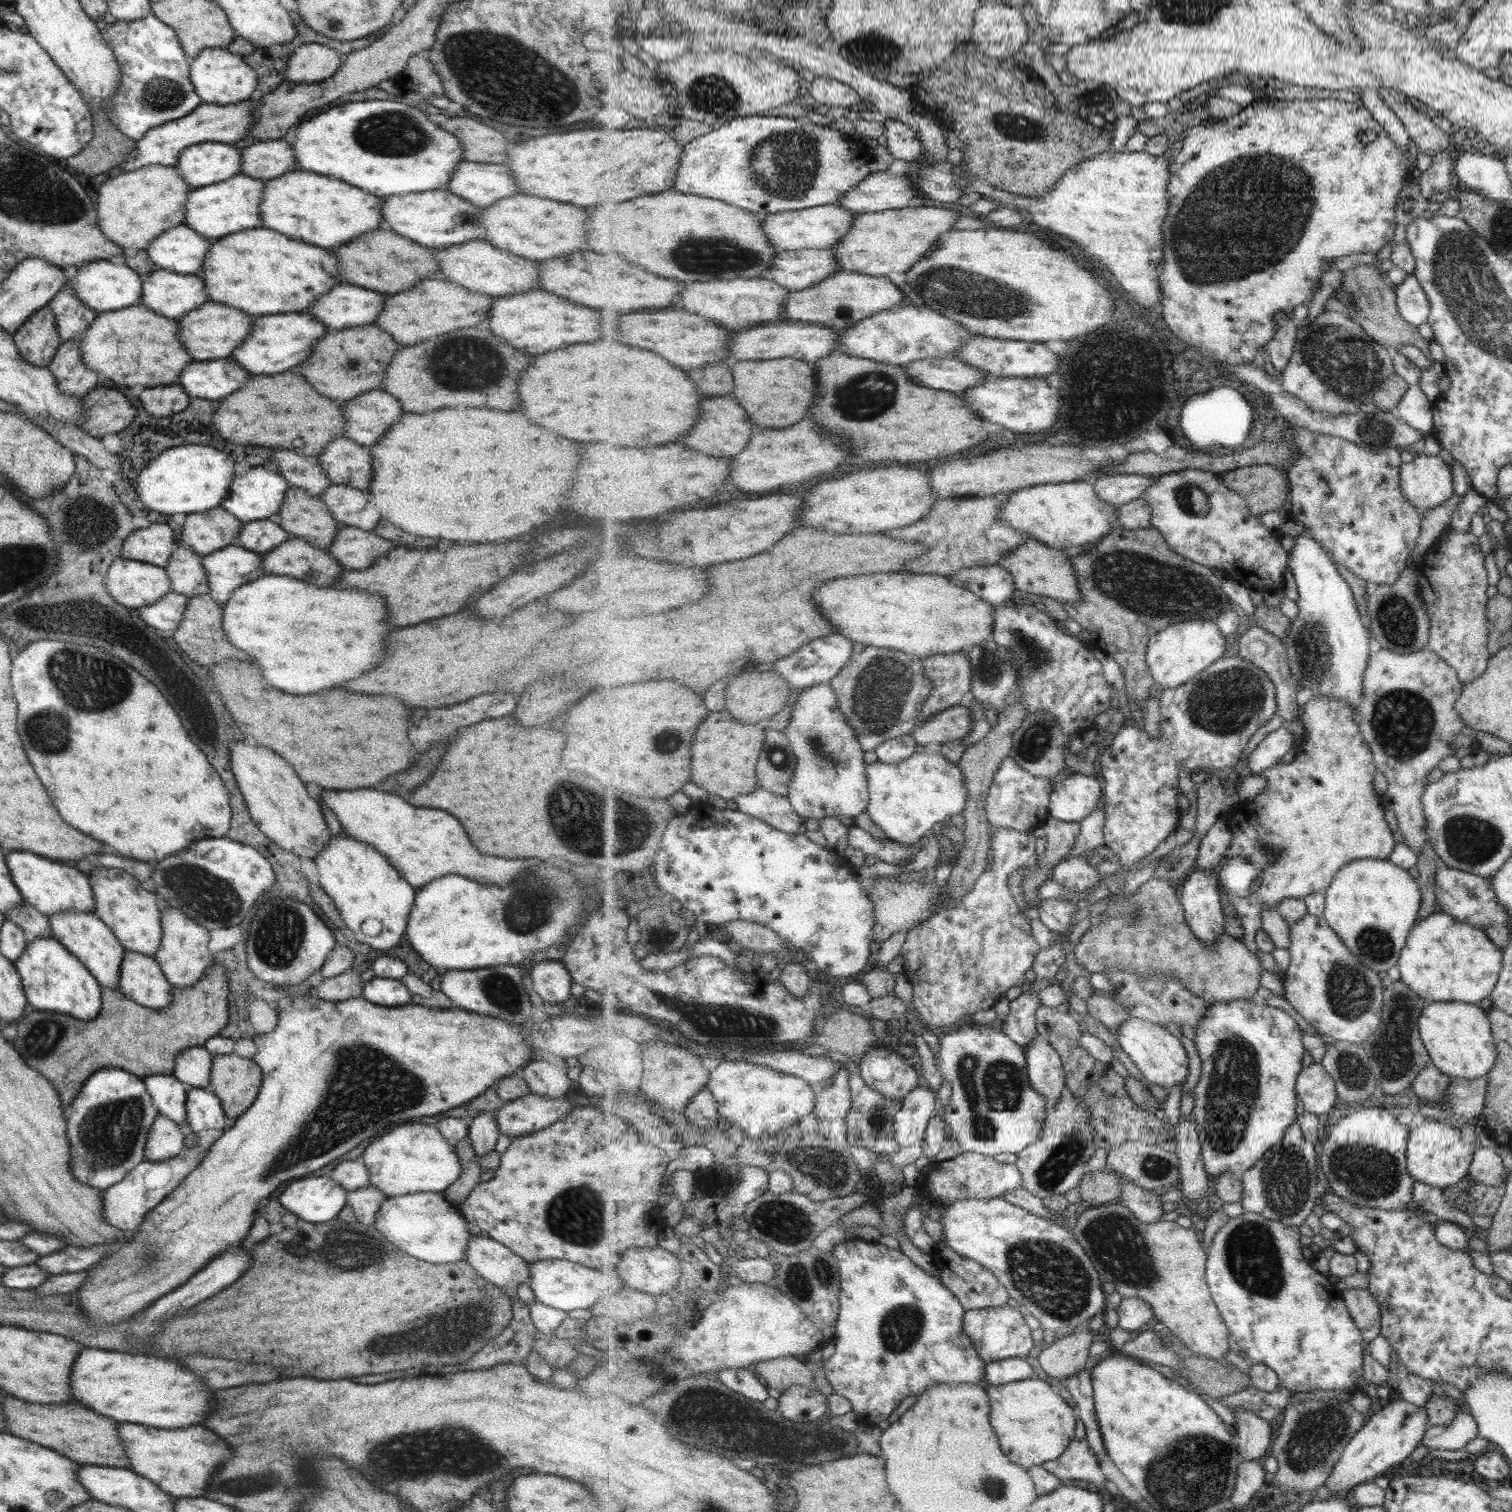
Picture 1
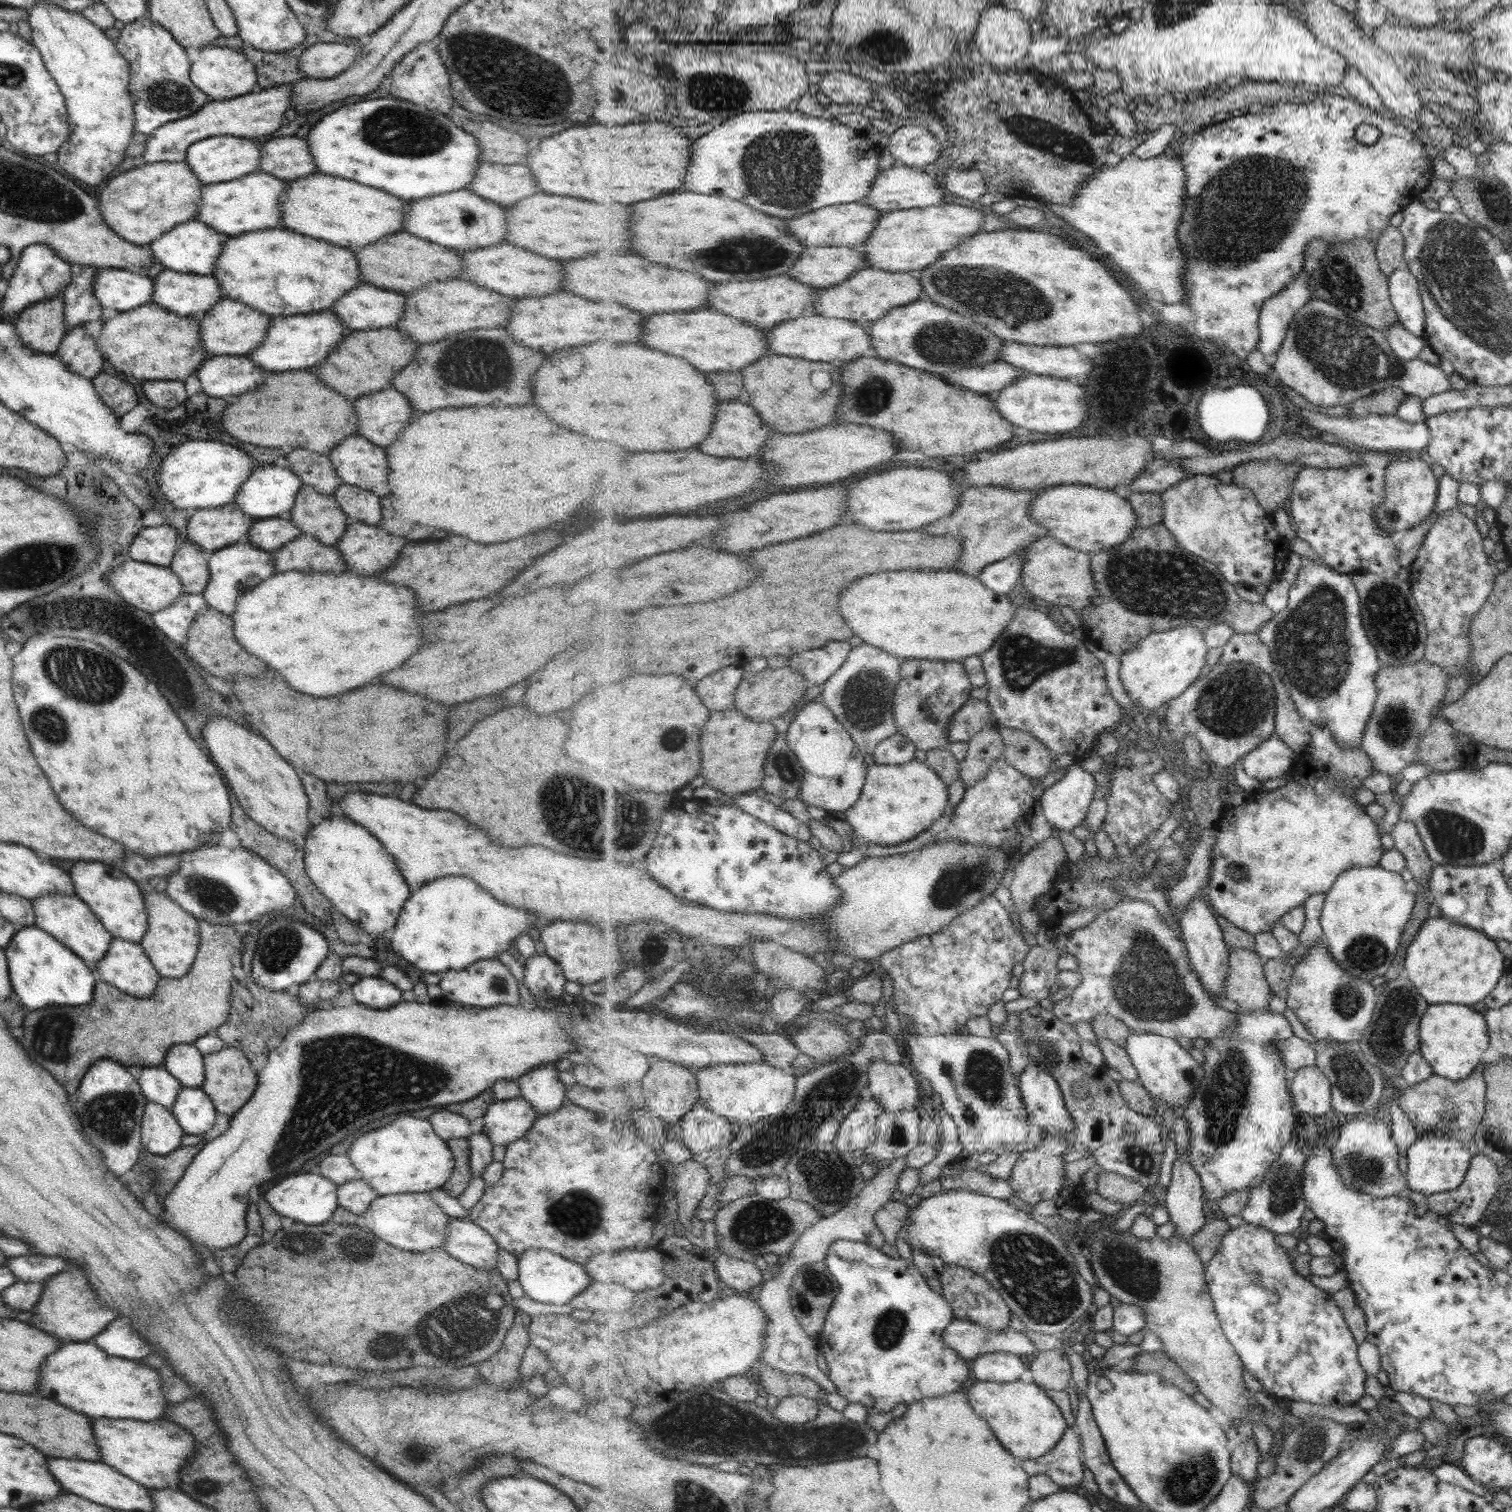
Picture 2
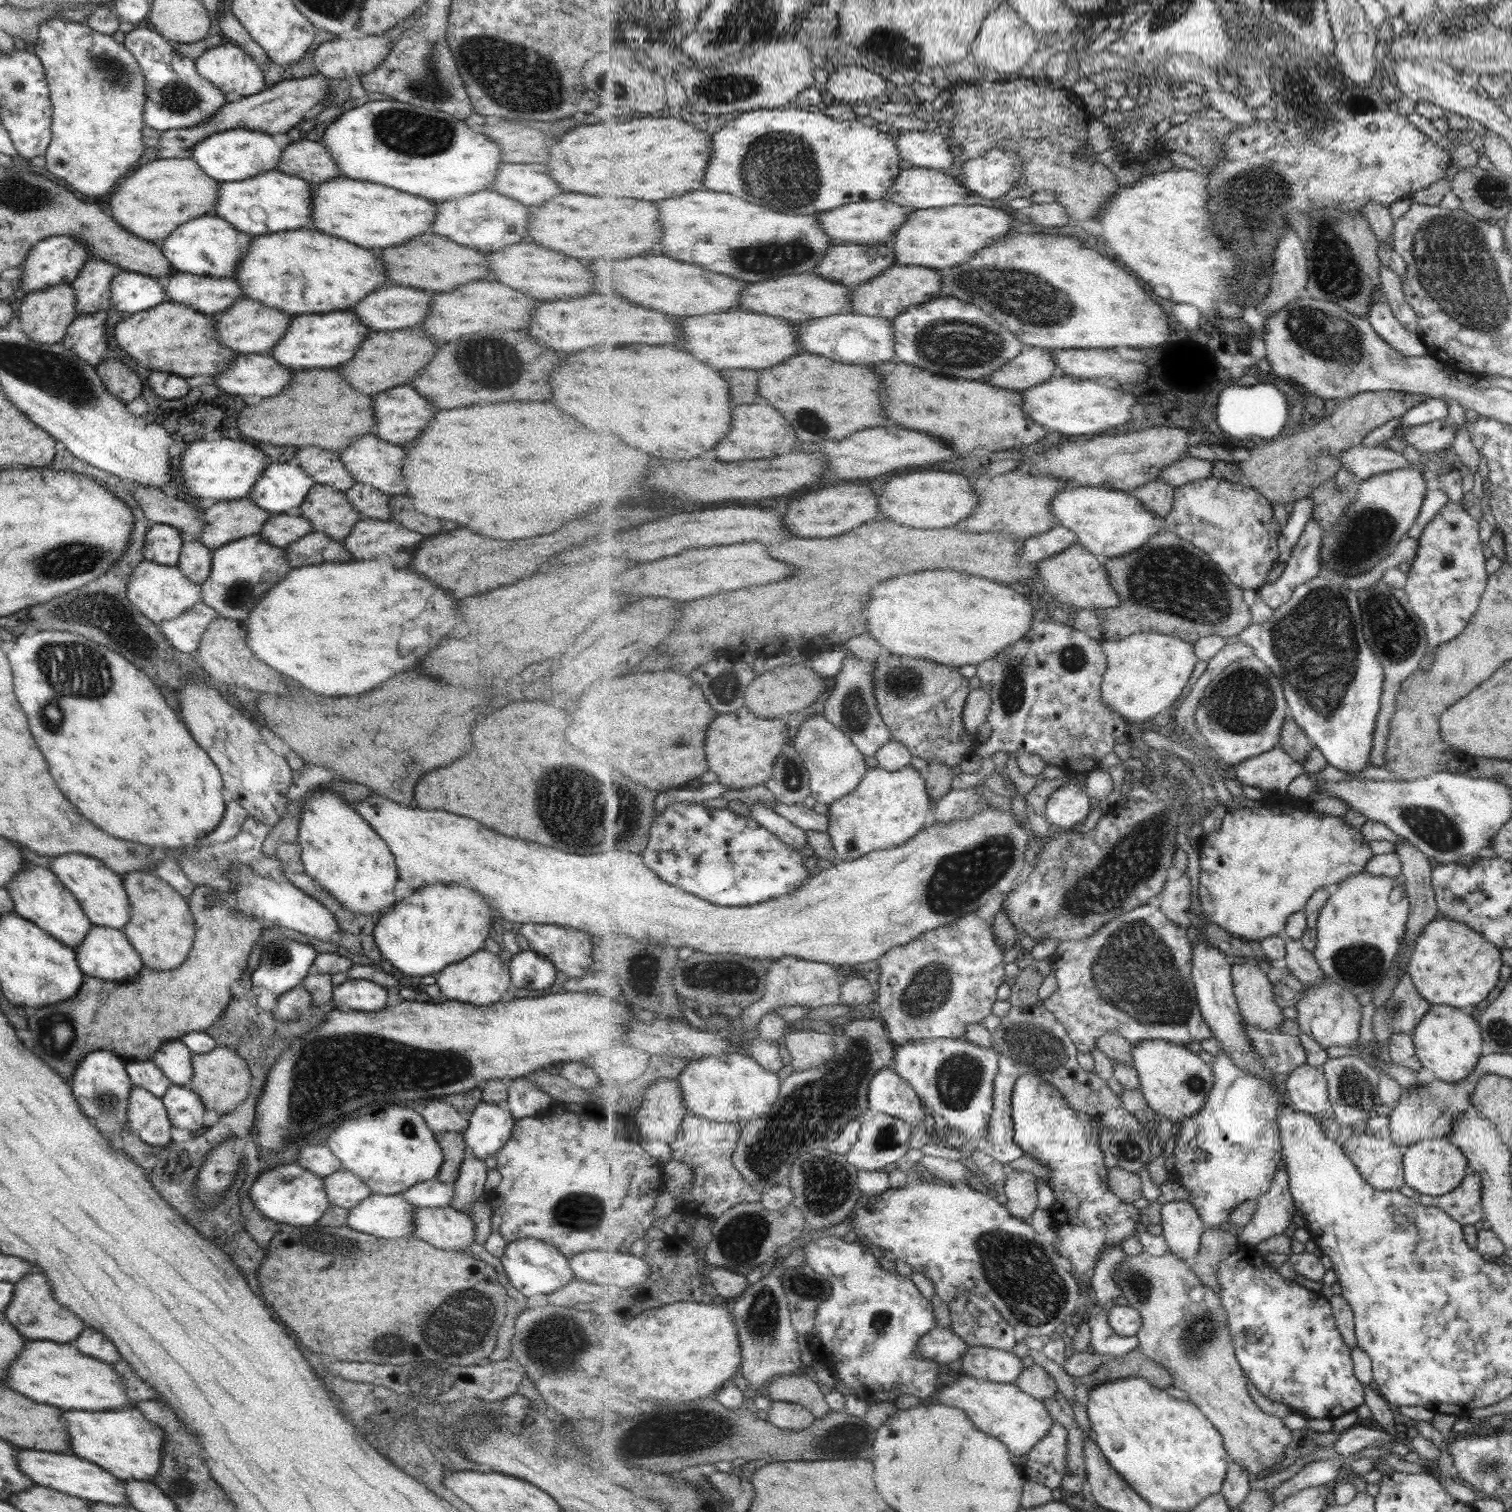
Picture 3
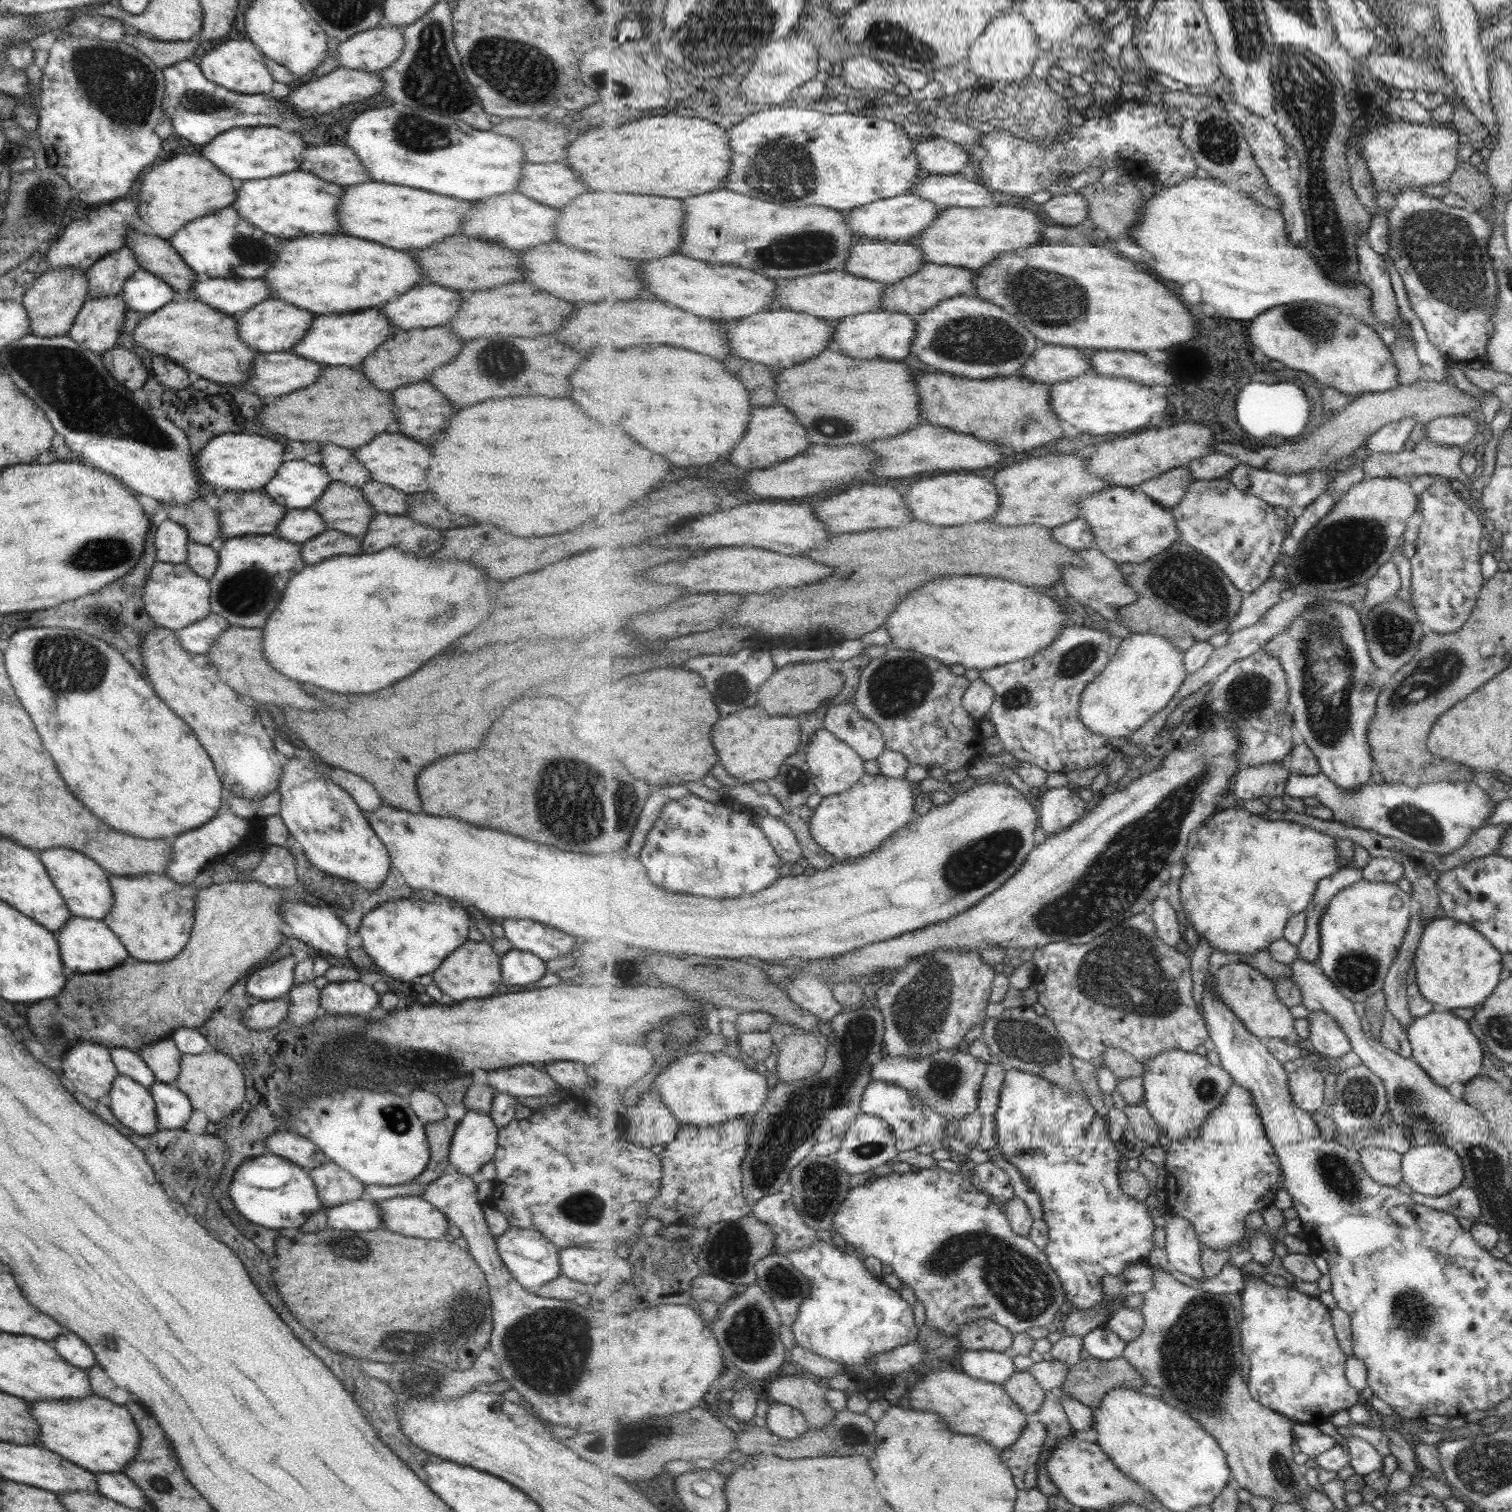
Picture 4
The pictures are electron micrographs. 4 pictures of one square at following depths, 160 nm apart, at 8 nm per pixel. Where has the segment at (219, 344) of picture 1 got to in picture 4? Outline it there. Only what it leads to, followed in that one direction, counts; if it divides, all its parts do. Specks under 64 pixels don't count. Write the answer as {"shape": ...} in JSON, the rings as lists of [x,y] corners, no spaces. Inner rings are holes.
{"shape":[[[271,298],[236,316],[236,332],[241,342],[259,353],[290,351],[303,338],[314,315],[284,300]]]}

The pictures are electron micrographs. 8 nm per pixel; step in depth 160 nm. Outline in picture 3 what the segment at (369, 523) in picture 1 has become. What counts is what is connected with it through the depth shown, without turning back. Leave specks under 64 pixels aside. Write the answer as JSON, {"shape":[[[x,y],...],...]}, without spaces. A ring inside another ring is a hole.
{"shape":[[[355,482],[345,491],[347,502],[350,502],[367,519],[387,521],[391,516],[390,495],[365,483]]]}

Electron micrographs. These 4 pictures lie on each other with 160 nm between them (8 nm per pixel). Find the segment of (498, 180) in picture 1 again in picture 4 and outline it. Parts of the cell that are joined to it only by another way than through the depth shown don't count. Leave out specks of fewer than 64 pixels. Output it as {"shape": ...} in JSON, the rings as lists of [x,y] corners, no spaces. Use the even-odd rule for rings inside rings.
{"shape":[[[561,162],[524,163],[520,167],[520,180],[518,180],[517,187],[515,187],[515,192],[523,194],[523,196],[527,196],[527,198],[539,204],[557,209],[567,206],[575,196],[583,194],[585,186],[583,186],[583,182],[567,166],[561,166]]]}

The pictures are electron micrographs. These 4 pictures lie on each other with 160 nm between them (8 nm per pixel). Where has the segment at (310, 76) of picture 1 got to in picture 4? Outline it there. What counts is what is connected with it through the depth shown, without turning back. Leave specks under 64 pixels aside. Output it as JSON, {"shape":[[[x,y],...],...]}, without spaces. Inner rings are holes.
{"shape":[[[379,24],[350,36],[337,46],[338,66],[375,73],[393,64],[404,44],[402,27]]]}

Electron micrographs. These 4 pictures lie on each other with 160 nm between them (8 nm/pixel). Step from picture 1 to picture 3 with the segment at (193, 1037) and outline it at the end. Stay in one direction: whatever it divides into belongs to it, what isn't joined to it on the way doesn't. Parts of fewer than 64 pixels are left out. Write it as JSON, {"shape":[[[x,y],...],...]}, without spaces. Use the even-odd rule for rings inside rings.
{"shape":[[[199,885],[195,886],[187,897],[190,913],[193,914],[194,939],[185,960],[177,968],[156,971],[141,967],[133,978],[122,983],[84,977],[78,991],[70,999],[35,1010],[27,1020],[29,1024],[27,1030],[33,1036],[31,1050],[35,1052],[35,1056],[39,1056],[43,1064],[49,1064],[49,1068],[55,1070],[61,1079],[66,1081],[70,1079],[82,1056],[88,1052],[107,1051],[119,1055],[123,1061],[144,1061],[151,1059],[152,1054],[163,1043],[179,1040],[185,1033],[201,1032],[210,1027],[233,1000],[229,994],[229,984],[239,980],[244,973],[247,956],[250,955],[253,944],[258,942],[266,926],[255,917],[236,913],[229,907],[224,907],[221,889],[223,886],[212,889]]]}

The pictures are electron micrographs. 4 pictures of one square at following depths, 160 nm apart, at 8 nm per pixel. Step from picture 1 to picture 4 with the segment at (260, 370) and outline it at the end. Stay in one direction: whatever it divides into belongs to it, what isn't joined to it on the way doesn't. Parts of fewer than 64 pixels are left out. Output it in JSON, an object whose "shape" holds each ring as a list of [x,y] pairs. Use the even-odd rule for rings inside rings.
{"shape":[[[377,308],[352,312],[351,316],[349,312],[335,314],[335,316],[333,314],[314,315],[311,326],[290,352],[319,364],[329,364],[329,366],[361,364],[396,329]]]}

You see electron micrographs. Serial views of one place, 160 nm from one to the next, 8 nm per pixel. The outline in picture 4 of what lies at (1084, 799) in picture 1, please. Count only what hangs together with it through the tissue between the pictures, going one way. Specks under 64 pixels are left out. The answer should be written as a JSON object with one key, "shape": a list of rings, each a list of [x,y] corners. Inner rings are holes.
{"shape":[[[1072,786],[1050,788],[1039,801],[1040,826],[1050,835],[1065,832],[1084,816],[1085,810],[1085,800]]]}

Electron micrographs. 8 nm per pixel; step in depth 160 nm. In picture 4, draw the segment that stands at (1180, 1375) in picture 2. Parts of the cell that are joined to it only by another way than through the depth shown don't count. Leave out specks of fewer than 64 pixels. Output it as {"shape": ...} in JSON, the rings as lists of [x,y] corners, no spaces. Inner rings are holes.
{"shape":[[[1090,1356],[1077,1365],[1073,1365],[1063,1383],[1062,1390],[1072,1394],[1077,1400],[1089,1407],[1097,1408],[1102,1405],[1103,1399],[1108,1392],[1117,1388],[1139,1389],[1148,1384],[1148,1380],[1129,1363],[1127,1358],[1119,1357],[1116,1360],[1102,1360]]]}

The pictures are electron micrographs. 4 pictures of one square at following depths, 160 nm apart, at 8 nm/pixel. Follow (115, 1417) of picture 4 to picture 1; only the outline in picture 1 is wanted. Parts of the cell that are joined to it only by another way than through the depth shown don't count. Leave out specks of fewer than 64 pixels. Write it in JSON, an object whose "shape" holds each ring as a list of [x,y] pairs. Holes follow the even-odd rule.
{"shape":[[[119,1423],[116,1430],[119,1442],[128,1458],[128,1468],[144,1479],[150,1480],[169,1496],[177,1499],[179,1497],[201,1497],[212,1472],[219,1463],[222,1463],[230,1455],[228,1446],[216,1434],[209,1432],[203,1426],[164,1429]]]}

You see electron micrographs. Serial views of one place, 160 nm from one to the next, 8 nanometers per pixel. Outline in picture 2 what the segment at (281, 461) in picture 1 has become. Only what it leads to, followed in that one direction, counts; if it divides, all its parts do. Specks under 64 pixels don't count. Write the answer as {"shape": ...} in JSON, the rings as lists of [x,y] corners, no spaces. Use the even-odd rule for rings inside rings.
{"shape":[[[293,450],[287,454],[287,461],[291,472],[302,484],[312,486],[319,494],[331,496],[342,483],[326,456],[307,450]]]}

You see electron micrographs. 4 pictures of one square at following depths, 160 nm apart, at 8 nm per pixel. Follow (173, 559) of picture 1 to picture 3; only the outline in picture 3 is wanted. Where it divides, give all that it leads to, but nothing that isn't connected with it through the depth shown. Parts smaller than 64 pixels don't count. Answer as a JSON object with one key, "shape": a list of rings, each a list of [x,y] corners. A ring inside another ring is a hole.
{"shape":[[[199,541],[182,543],[176,567],[195,584],[201,584],[210,573],[212,551]]]}

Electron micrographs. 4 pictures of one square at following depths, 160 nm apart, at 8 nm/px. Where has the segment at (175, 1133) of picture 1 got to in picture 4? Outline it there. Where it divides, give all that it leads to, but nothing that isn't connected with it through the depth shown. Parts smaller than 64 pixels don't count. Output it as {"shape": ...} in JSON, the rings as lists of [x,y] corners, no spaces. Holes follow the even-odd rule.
{"shape":[[[117,1073],[107,1094],[109,1115],[135,1134],[145,1136],[156,1128],[155,1103],[151,1094],[129,1078]]]}

